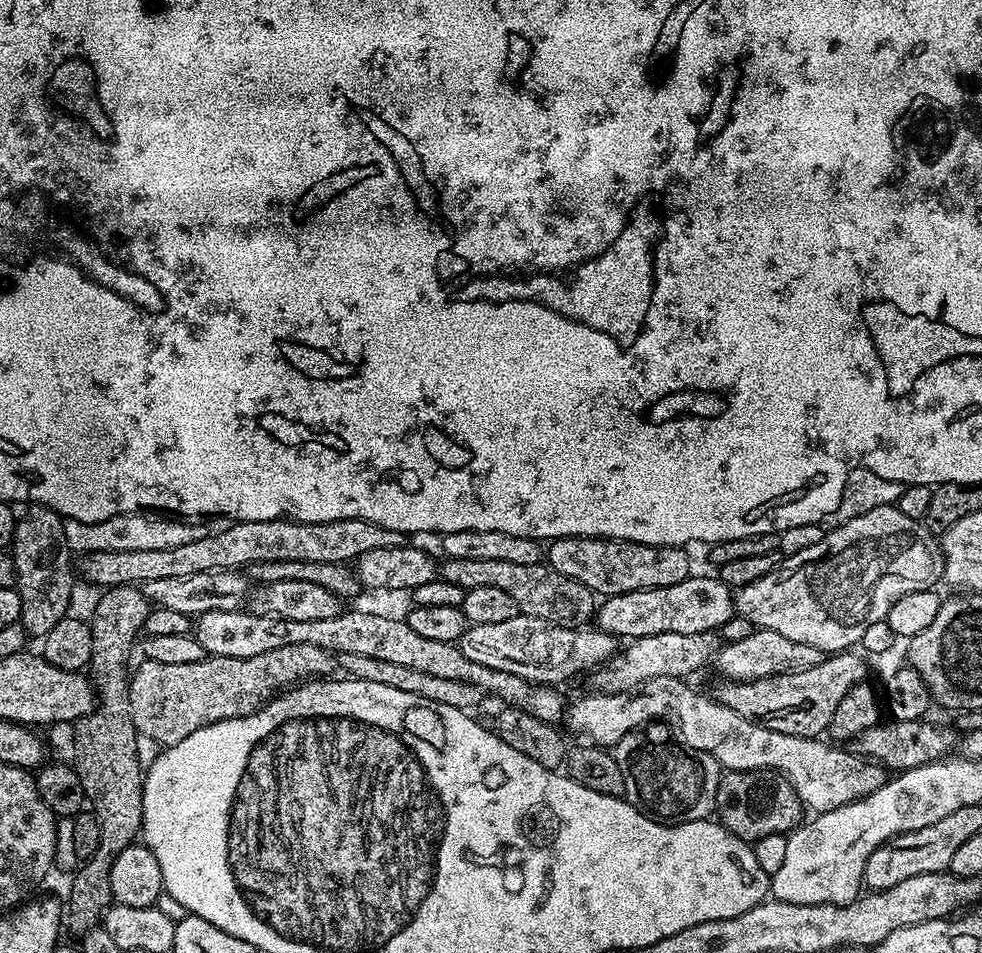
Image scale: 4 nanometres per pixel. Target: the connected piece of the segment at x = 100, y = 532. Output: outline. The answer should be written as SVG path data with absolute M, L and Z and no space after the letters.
M121 514L93 524L65 519L64 533L69 549L76 554L118 550L170 550L174 546L186 546L186 542L194 542L205 536L206 528L202 525L200 522L185 522L180 518L157 518L152 514Z

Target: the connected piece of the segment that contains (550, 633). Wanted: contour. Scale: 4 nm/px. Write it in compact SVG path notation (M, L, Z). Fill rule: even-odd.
M520 613L505 622L493 625L475 624L463 632L456 645L466 658L507 673L518 674L532 684L558 686L559 683L580 673L605 665L618 650L617 637L594 626L568 628L551 620Z

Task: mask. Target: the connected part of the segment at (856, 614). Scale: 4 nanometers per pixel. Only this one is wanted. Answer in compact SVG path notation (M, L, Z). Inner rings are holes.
M878 506L878 510L858 514L858 518L850 518L850 522L825 531L822 542L781 559L770 574L739 589L734 596L735 611L746 618L753 629L774 630L774 634L782 634L790 638L790 642L814 646L825 654L855 649L867 628L874 626L874 622L887 620L894 602L918 590L935 589L936 583L942 580L944 550L941 541L937 537L935 540L927 530L921 521L906 518L895 506Z

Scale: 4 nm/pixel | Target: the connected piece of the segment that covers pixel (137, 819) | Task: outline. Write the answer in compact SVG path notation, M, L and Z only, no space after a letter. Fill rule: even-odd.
M123 584L99 593L100 601L90 615L94 650L90 665L90 679L96 693L96 706L90 714L75 721L76 733L72 744L76 747L74 767L82 782L87 803L98 818L98 850L89 860L75 869L72 889L66 902L66 928L75 934L83 934L97 927L104 919L104 913L112 907L110 890L110 866L114 858L126 850L126 846L137 843L144 823L142 822L142 794L144 778L140 756L136 753L138 733L134 718L130 714L130 664L132 647L136 635L141 635L150 611L150 601L139 587Z

